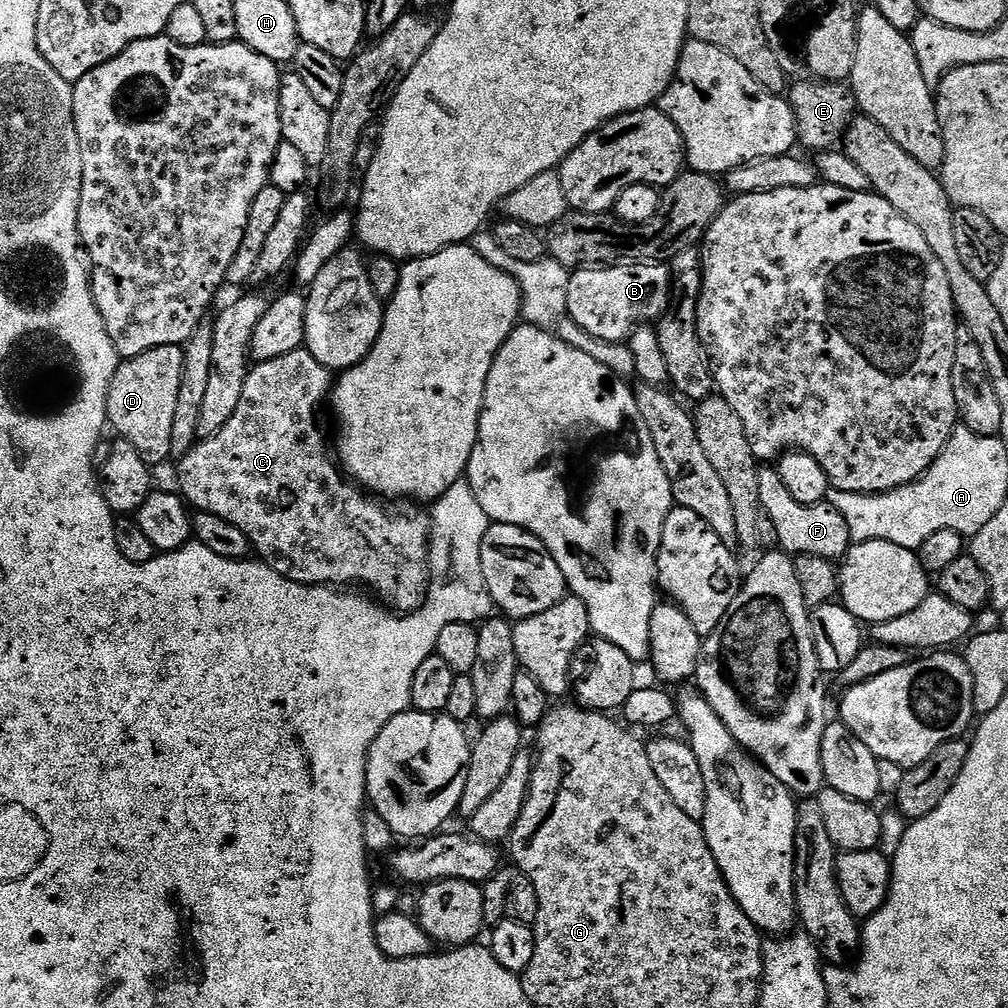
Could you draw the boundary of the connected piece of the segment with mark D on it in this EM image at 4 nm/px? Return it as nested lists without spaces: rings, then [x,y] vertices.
[[[181,345],[158,346],[146,354],[121,359],[110,382],[107,423],[116,427],[115,435],[130,442],[150,466],[157,466],[172,456],[170,426],[178,406],[178,386],[182,386],[184,349]]]

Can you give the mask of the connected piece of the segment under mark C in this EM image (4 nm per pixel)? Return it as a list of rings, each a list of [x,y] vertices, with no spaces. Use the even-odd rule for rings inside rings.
[[[307,347],[290,350],[290,354],[282,354],[282,358],[270,358],[266,362],[256,364],[249,371],[246,378],[246,386],[242,386],[242,402],[238,402],[238,410],[230,417],[230,422],[218,430],[216,436],[208,440],[200,440],[193,444],[185,456],[179,457],[180,464],[180,488],[179,495],[196,512],[209,512],[226,522],[230,526],[238,526],[242,534],[246,534],[249,545],[254,549],[255,555],[259,557],[268,567],[282,574],[288,580],[299,584],[323,584],[325,586],[348,586],[344,584],[365,584],[371,595],[385,608],[396,614],[407,614],[416,612],[424,605],[424,595],[428,592],[428,537],[430,535],[430,520],[427,515],[420,512],[387,512],[377,497],[367,493],[359,484],[353,482],[338,467],[335,459],[328,460],[328,448],[324,445],[324,436],[316,425],[316,407],[329,399],[334,387],[333,373],[314,354],[308,352]]]

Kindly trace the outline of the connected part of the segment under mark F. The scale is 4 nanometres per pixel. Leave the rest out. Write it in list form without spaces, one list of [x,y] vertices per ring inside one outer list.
[[[771,467],[760,468],[758,474],[758,498],[760,510],[769,516],[774,522],[774,530],[777,531],[775,543],[783,551],[798,556],[817,556],[833,562],[843,561],[854,541],[850,534],[850,528],[846,526],[846,518],[834,510],[827,502],[823,504],[803,504],[796,501],[786,486],[782,486],[782,478]]]

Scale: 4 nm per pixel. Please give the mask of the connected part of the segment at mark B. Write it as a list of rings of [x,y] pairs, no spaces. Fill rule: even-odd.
[[[664,262],[577,268],[569,278],[567,315],[598,340],[620,344],[641,326],[659,321],[668,308],[670,268]]]

